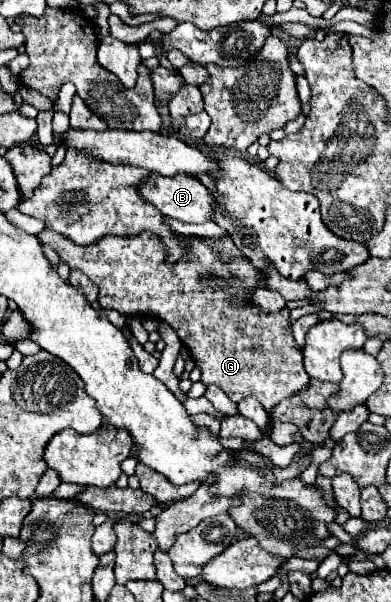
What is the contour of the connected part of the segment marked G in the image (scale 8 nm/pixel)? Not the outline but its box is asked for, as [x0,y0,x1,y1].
[38,231,310,413]

